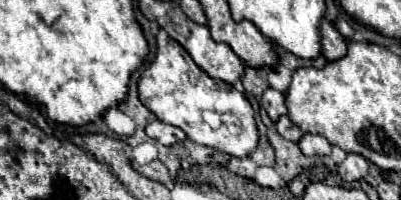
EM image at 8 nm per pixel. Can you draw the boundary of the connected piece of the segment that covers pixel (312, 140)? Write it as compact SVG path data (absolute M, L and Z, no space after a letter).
M303 134L299 140L299 148L305 156L325 156L331 154L331 144L317 134Z

